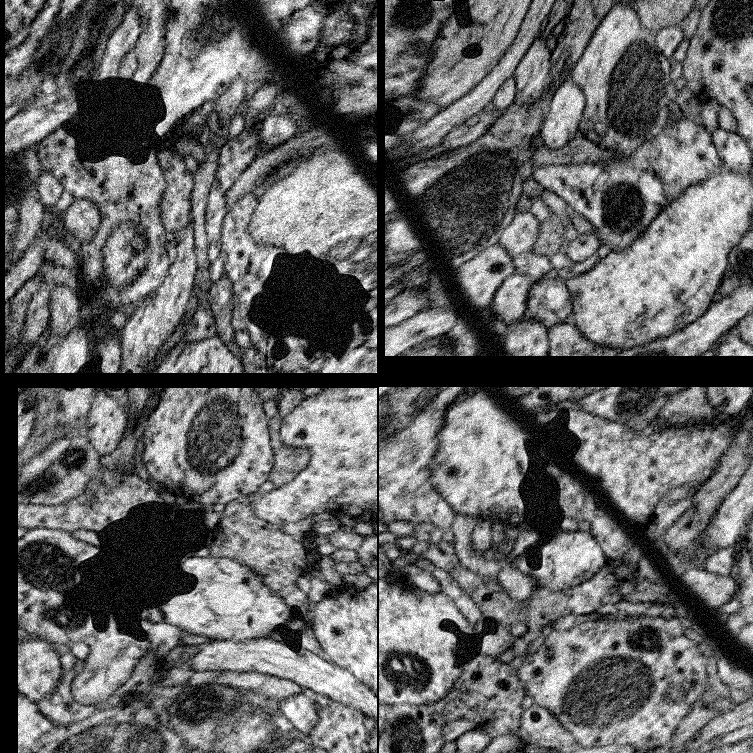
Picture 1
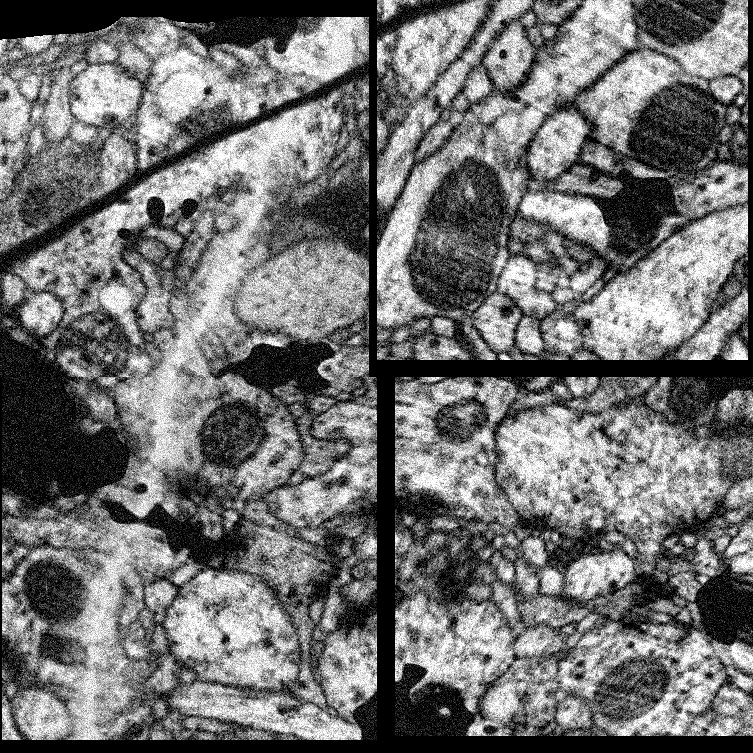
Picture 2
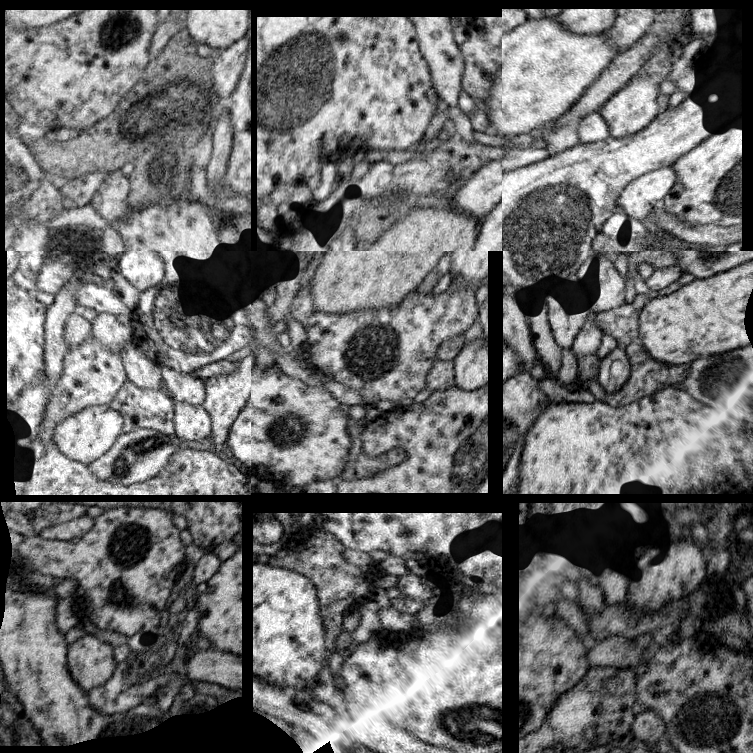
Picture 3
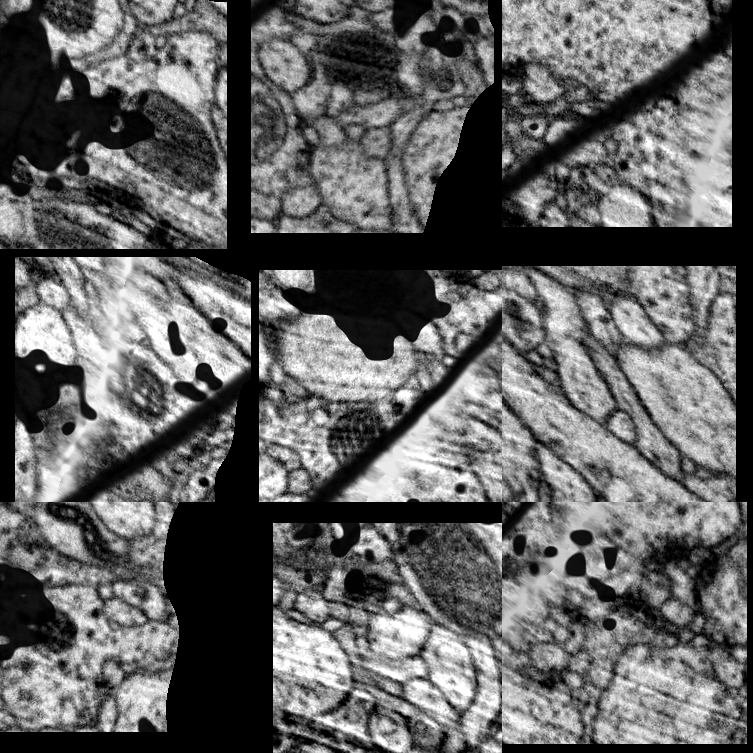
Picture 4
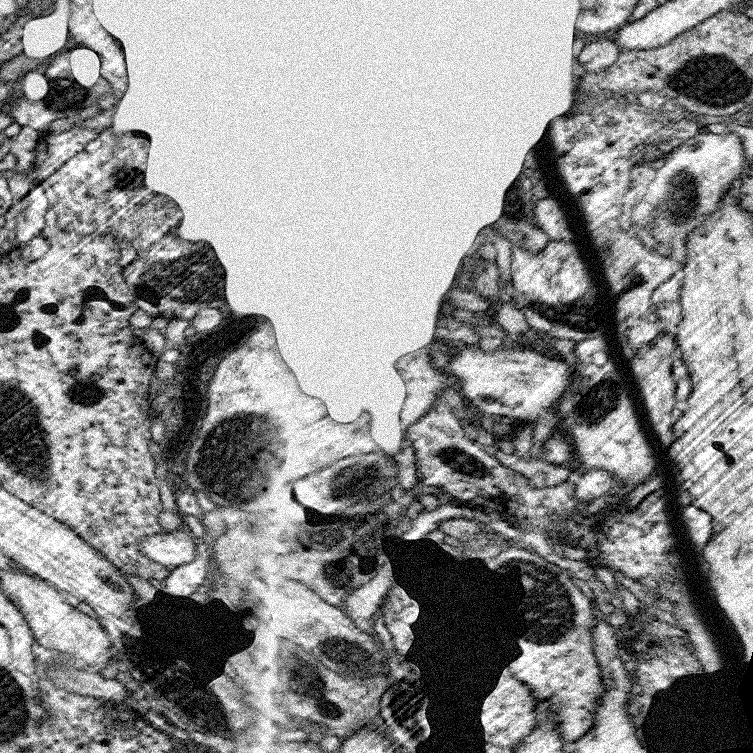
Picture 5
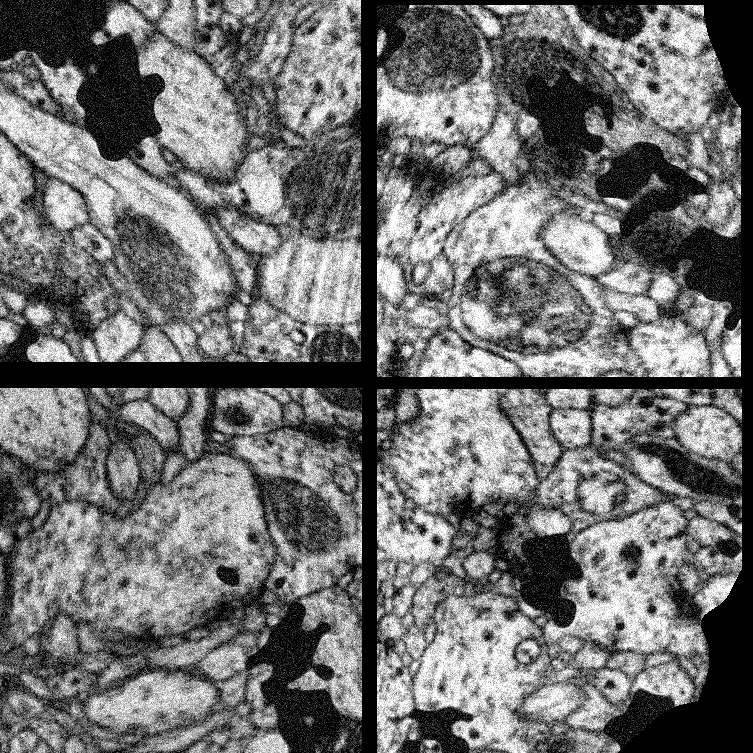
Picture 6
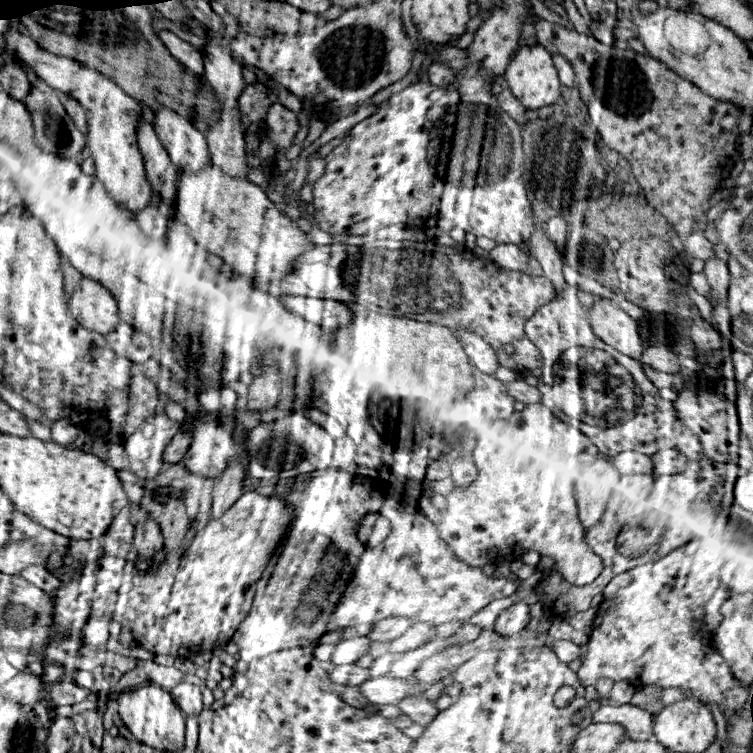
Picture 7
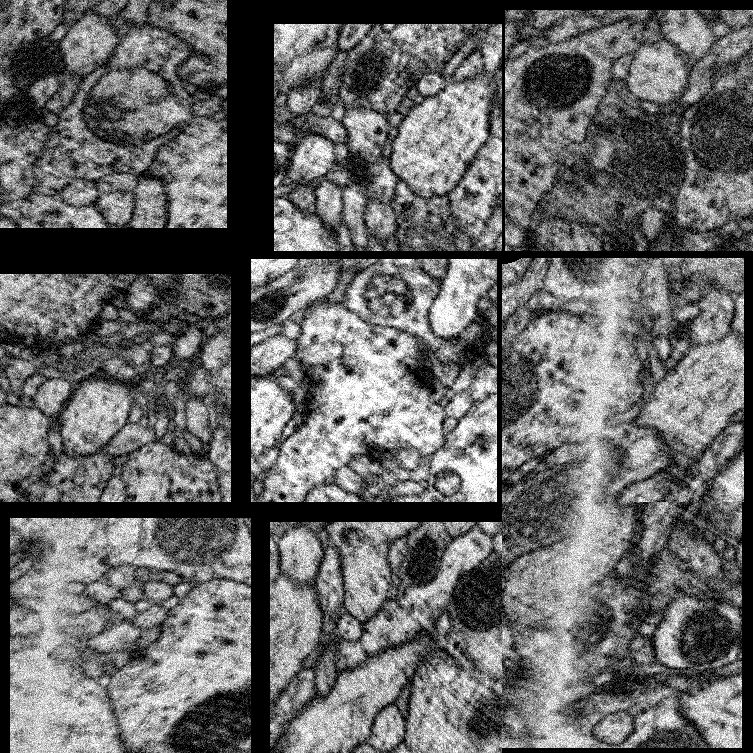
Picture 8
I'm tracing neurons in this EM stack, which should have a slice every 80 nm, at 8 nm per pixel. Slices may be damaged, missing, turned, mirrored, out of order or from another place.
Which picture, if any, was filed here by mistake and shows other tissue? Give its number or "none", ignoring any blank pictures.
5

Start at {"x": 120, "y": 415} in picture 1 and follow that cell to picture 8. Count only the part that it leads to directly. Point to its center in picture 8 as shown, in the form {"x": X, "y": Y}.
{"x": 118, "y": 205}

